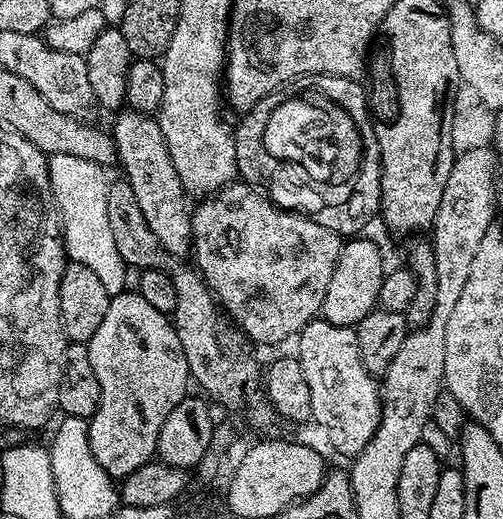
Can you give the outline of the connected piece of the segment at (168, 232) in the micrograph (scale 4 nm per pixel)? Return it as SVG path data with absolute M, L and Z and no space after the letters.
M132 110L121 114L111 127L111 135L117 151L117 164L125 171L122 172L124 179L128 180L131 190L135 190L135 198L143 210L147 226L151 226L151 234L159 238L172 256L188 257L193 247L191 200L183 182L179 182L179 174L175 174L175 162L171 162L163 130L152 115Z

